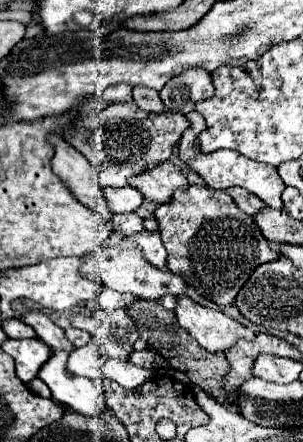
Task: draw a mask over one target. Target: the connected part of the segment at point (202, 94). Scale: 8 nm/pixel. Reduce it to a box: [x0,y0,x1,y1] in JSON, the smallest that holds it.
[161,68,215,114]

